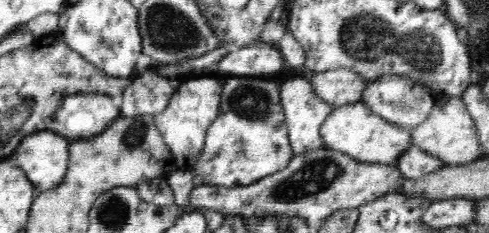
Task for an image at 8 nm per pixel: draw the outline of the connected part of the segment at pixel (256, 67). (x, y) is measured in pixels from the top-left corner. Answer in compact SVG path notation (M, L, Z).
M256 41L226 54L216 63L212 72L226 75L262 75L279 73L284 67L286 63L277 45Z

